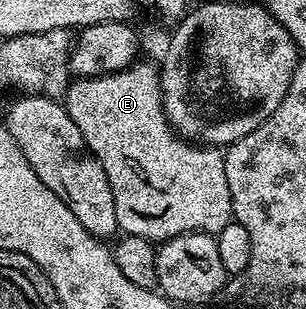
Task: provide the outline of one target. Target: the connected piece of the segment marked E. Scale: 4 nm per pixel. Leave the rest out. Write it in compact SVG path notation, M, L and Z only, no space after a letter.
M134 62L129 67L118 72L112 72L106 76L82 76L74 79L63 97L64 108L69 112L70 118L74 120L75 126L82 132L86 145L93 152L94 158L102 164L107 181L110 182L111 192L114 195L117 227L124 235L141 236L145 240L164 242L176 236L187 234L188 232L198 231L215 234L219 230L223 230L223 226L227 226L233 220L231 190L227 186L227 170L225 169L225 157L222 149L217 146L202 146L178 135L175 129L169 124L169 119L163 106L163 98L161 97L161 74L158 65L156 63L141 63Z

